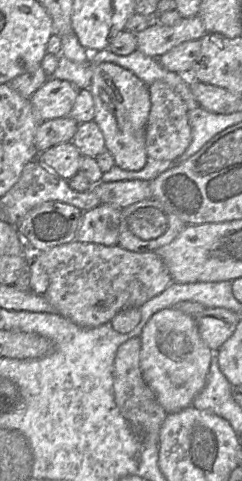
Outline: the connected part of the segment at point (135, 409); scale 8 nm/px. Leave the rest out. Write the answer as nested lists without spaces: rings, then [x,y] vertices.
[[[139,337],[131,338],[119,346],[114,360],[113,393],[115,402],[133,435],[144,444],[157,444],[161,426],[168,413],[143,379],[140,368],[140,350]]]

